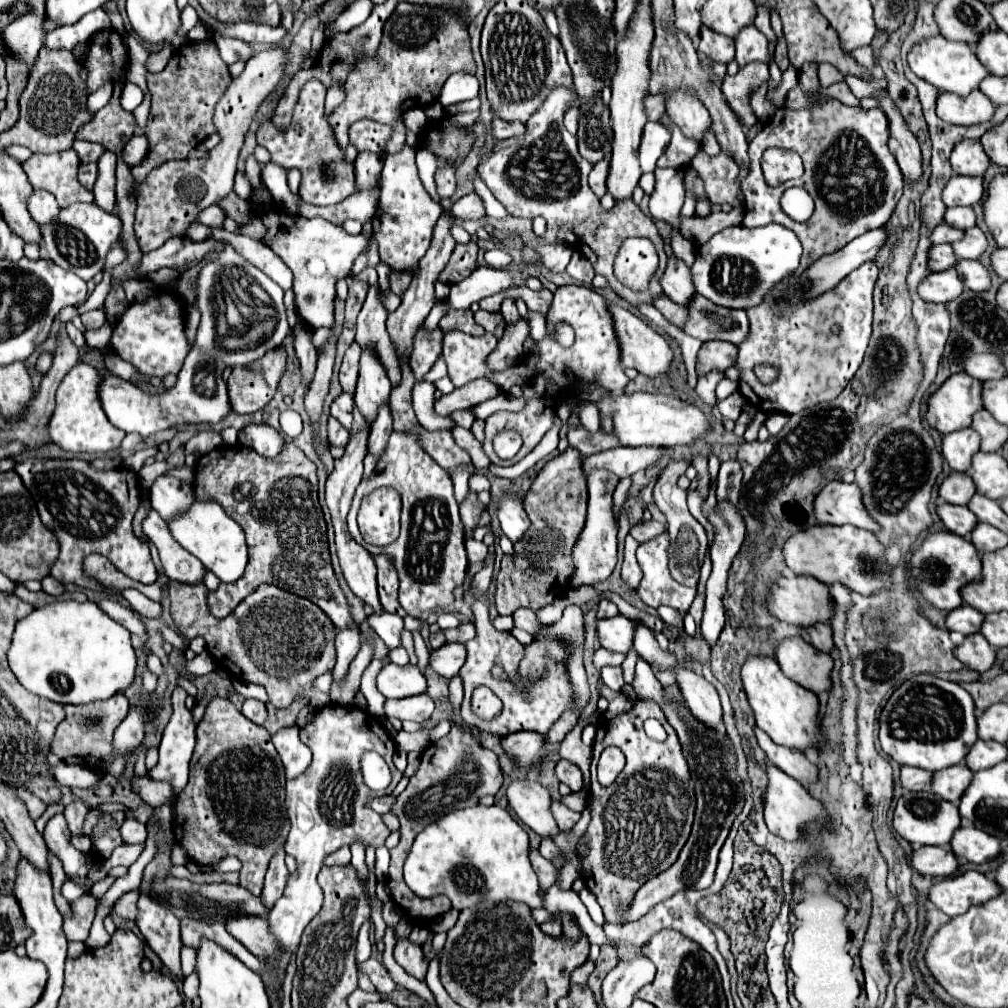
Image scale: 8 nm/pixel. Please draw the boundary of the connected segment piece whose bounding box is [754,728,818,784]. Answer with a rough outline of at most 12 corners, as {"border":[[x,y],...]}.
{"border":[[754,730],[766,758],[802,784],[818,776],[818,768],[800,750],[778,746]]}

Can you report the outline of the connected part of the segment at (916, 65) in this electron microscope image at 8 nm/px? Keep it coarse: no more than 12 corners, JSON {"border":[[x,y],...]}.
{"border":[[942,34],[914,44],[908,66],[940,92],[970,94],[988,70]]}

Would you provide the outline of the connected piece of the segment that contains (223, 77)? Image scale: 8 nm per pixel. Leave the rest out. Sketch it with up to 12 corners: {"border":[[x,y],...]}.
{"border":[[186,42],[148,74],[148,154],[132,166],[150,170],[182,160],[216,132],[232,82],[216,44]]}

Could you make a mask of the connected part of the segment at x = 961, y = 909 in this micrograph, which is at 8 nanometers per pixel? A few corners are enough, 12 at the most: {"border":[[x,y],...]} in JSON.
{"border":[[980,872],[936,882],[928,898],[950,918],[998,896]]}

